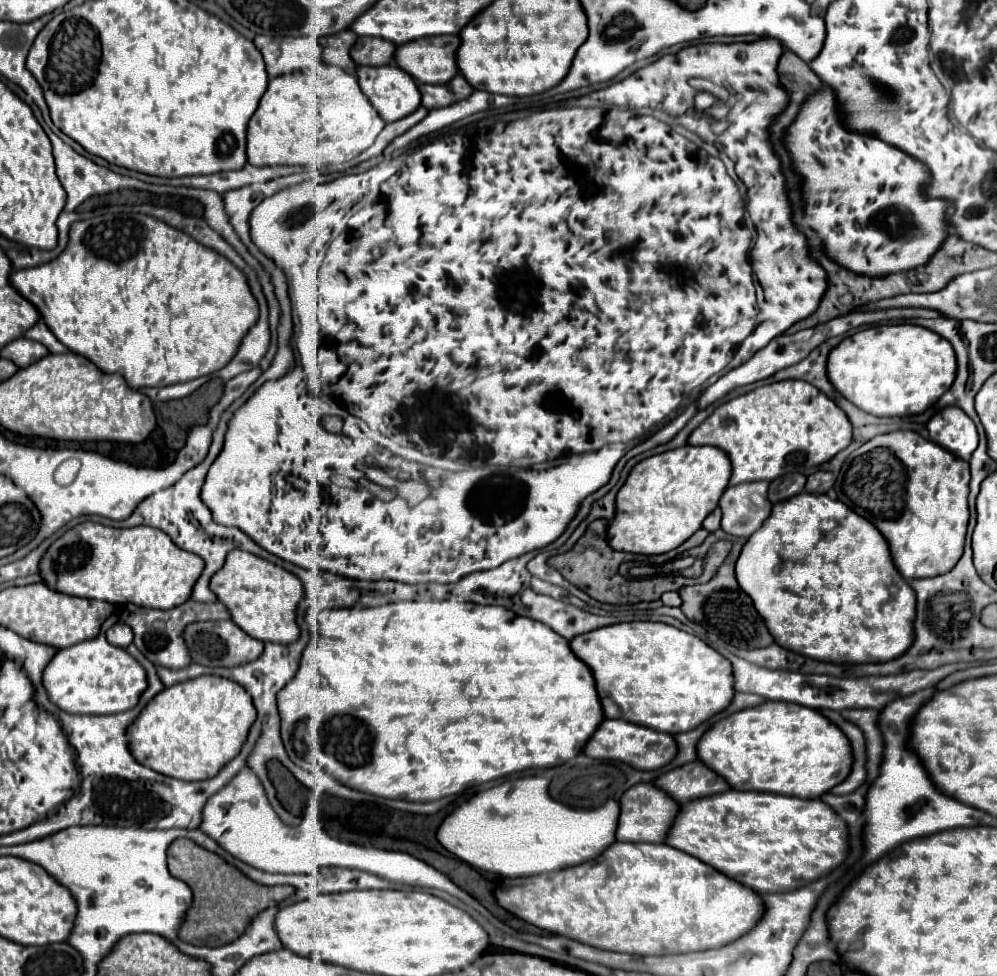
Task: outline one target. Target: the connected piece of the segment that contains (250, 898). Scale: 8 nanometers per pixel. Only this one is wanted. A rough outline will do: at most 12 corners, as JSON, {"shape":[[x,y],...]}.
{"shape":[[192,839],[168,869],[194,893],[180,927],[192,945],[228,945],[260,911],[296,893],[252,881]]}

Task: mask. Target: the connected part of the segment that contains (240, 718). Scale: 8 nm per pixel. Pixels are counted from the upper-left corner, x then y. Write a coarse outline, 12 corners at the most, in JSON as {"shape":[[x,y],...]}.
{"shape":[[202,675],[130,725],[138,763],[214,777],[248,739],[252,697]]}

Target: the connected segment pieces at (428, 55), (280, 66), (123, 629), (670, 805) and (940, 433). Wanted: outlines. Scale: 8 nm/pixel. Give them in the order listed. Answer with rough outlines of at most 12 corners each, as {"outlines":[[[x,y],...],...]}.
{"outlines":[[[460,37],[404,43],[396,65],[420,83],[452,81]],[[266,37],[254,45],[270,77],[322,59],[316,37]],[[116,623],[106,631],[106,639],[116,647],[132,643],[132,629]],[[652,783],[620,799],[618,841],[666,843],[680,813]],[[960,407],[928,421],[934,443],[964,461],[978,447],[976,425]]]}

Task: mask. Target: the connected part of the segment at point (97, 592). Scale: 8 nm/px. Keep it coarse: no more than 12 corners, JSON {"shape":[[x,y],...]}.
{"shape":[[90,521],[40,561],[60,593],[172,609],[204,559]]}

